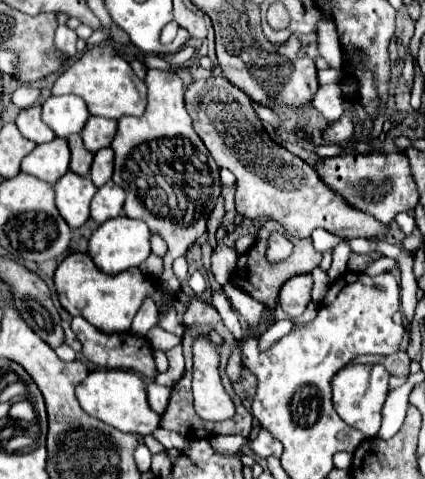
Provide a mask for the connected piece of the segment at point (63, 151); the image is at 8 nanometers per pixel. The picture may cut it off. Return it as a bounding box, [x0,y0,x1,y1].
[21,138,69,184]

